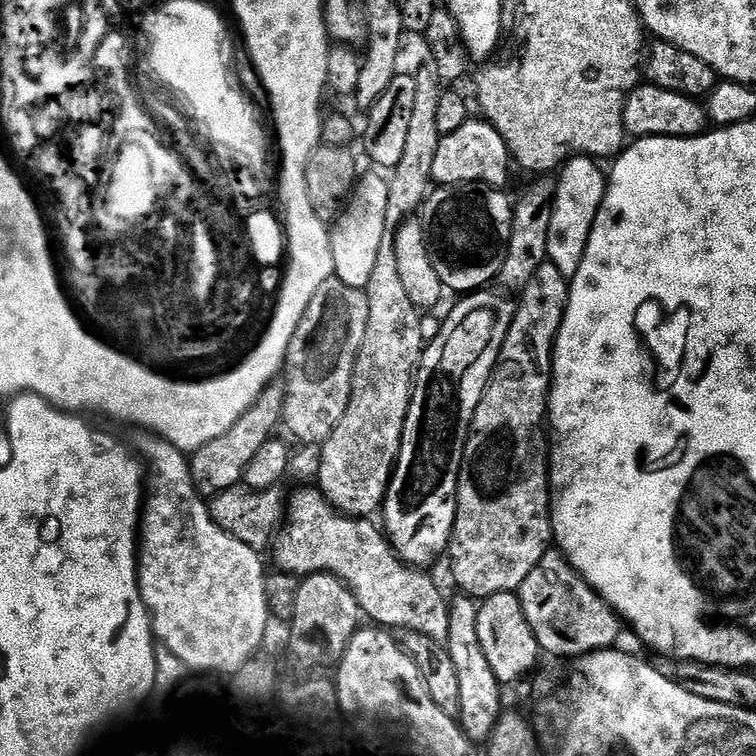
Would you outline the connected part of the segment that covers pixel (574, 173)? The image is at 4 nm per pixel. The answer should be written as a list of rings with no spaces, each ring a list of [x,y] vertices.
[[[573,155],[558,175],[556,194],[550,205],[548,260],[569,278],[575,276],[582,262],[596,215],[600,212],[600,203],[608,192],[609,177],[605,169],[603,172],[596,164],[599,163],[591,156]]]

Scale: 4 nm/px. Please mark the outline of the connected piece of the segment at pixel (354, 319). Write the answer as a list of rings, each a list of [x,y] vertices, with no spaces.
[[[344,286],[341,289],[336,313],[332,316],[332,325],[316,344],[320,352],[340,352],[336,360],[341,368],[331,368],[328,364],[296,364],[292,368],[292,377],[286,383],[282,424],[304,444],[323,445],[328,435],[339,426],[349,402],[354,398],[351,364],[356,360],[356,351],[366,344],[370,302],[363,287]]]

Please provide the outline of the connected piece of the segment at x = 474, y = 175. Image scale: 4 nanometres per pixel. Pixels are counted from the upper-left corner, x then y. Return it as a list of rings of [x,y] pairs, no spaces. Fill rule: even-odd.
[[[469,118],[458,130],[441,135],[440,149],[434,154],[432,180],[438,182],[445,176],[456,180],[461,176],[464,182],[479,182],[484,186],[504,186],[508,180],[508,167],[513,167],[512,153],[504,136],[487,119]]]

